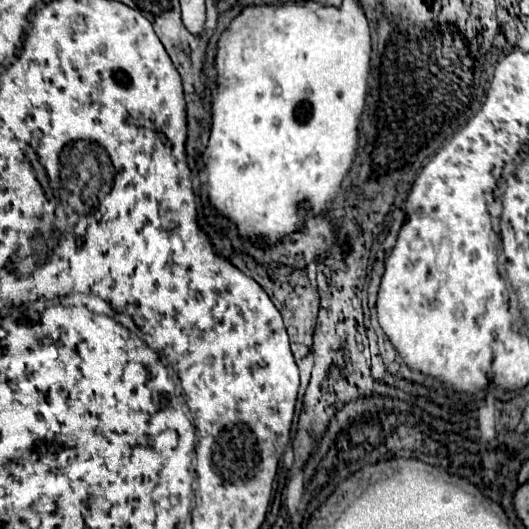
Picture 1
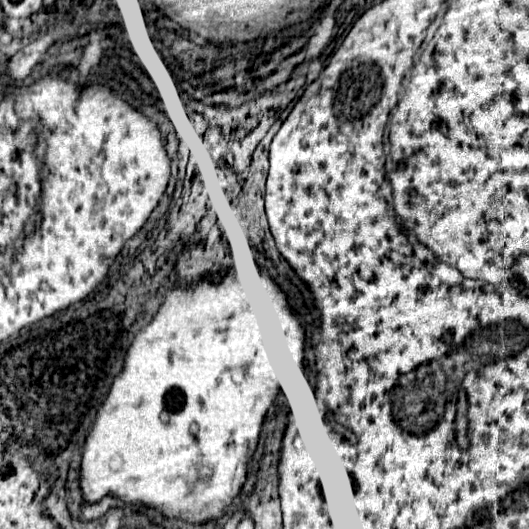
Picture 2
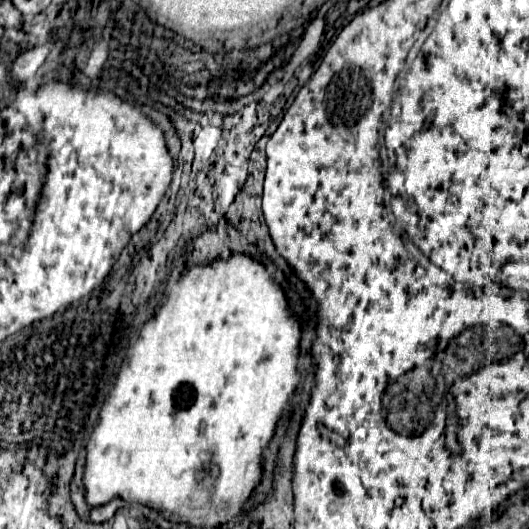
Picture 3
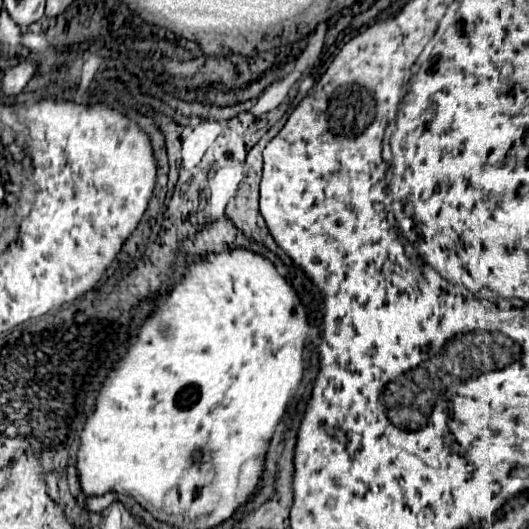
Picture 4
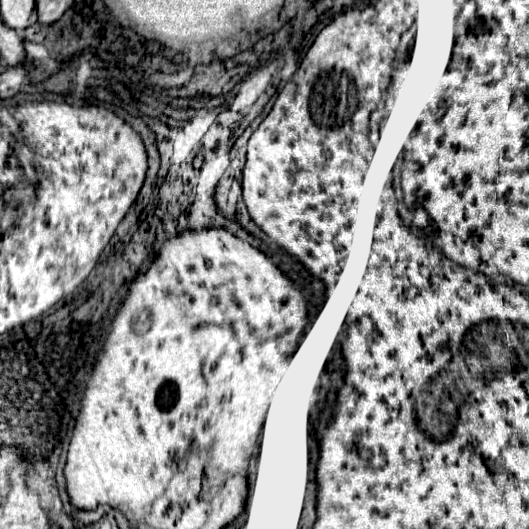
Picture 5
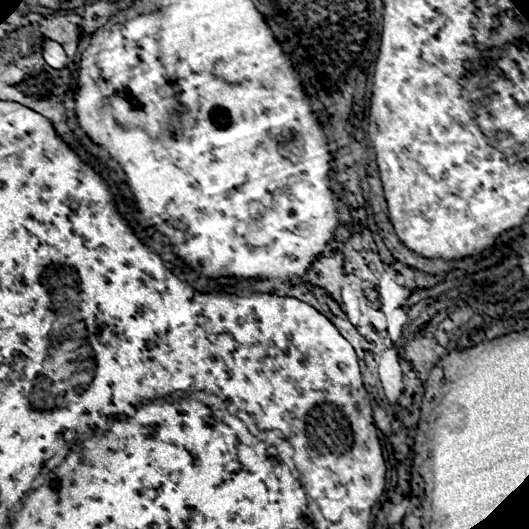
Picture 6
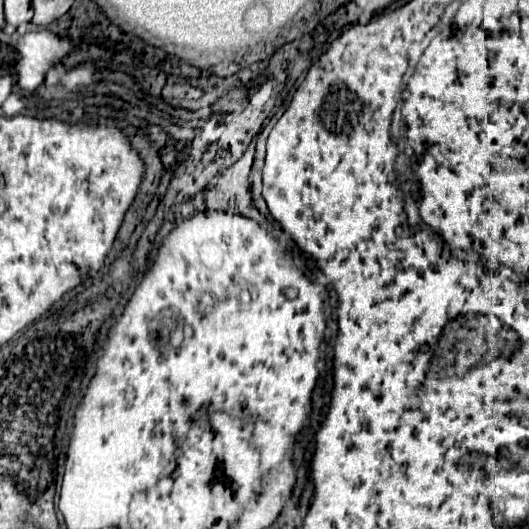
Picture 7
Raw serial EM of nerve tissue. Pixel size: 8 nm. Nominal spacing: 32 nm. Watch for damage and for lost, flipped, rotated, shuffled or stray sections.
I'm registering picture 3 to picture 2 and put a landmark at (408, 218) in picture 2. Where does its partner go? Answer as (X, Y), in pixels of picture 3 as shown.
(401, 221)

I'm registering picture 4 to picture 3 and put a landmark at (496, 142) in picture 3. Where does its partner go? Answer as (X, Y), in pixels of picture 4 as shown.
(493, 142)

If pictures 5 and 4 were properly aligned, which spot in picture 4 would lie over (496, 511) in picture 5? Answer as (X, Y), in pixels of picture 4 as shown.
(465, 495)

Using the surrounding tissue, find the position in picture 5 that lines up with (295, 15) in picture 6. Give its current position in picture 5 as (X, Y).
(46, 405)

